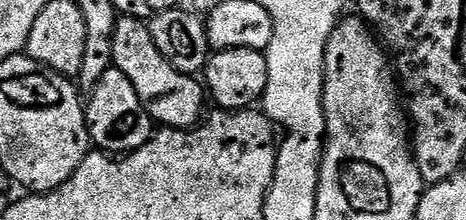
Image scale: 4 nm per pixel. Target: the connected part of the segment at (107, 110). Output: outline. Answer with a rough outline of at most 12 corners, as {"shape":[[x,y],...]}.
{"shape":[[127,74],[96,77],[85,104],[89,139],[100,151],[128,154],[153,137]]}

